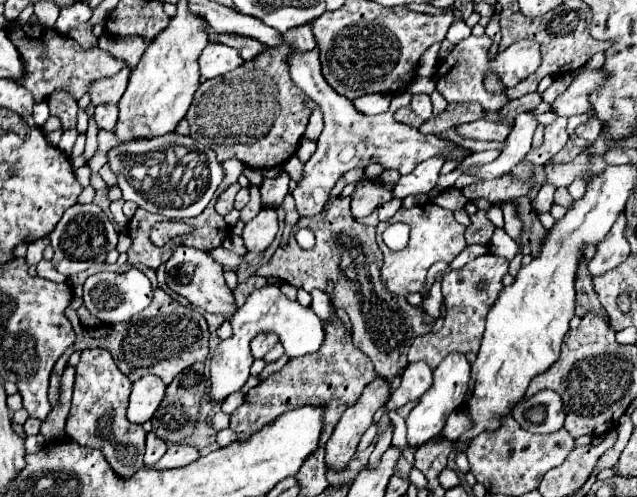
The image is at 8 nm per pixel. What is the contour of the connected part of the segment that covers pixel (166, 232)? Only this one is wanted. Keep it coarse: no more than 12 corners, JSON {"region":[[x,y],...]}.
{"region":[[158,222],[150,240],[164,246],[168,240],[188,234],[194,228],[184,222]]}

